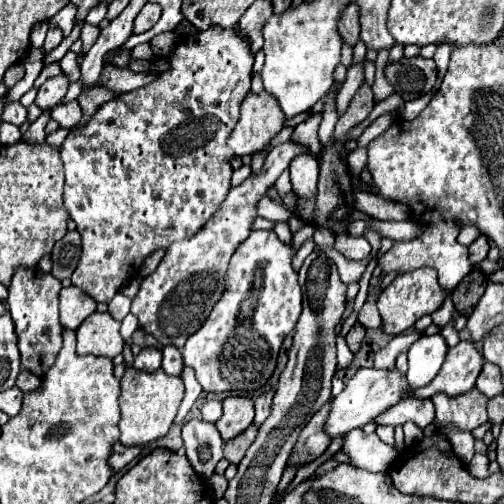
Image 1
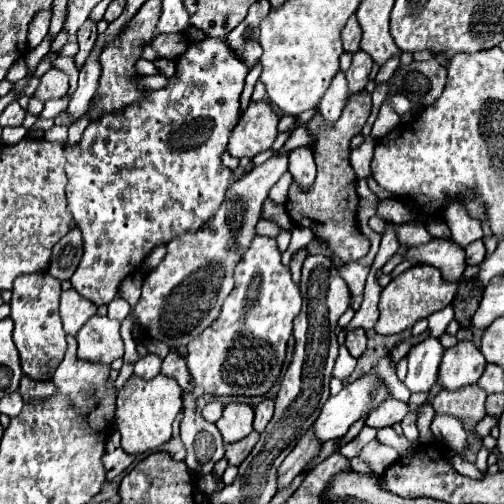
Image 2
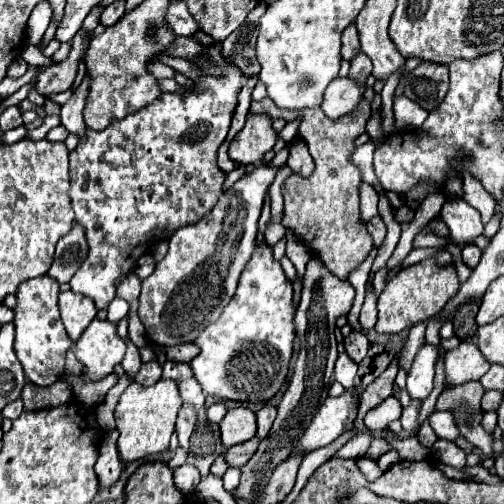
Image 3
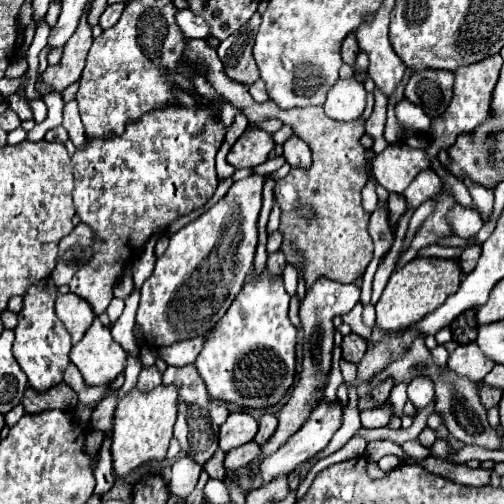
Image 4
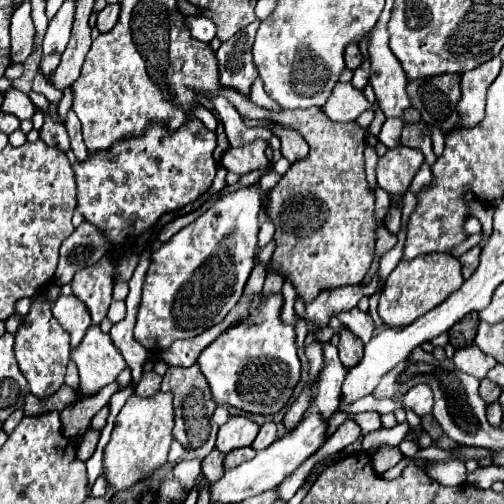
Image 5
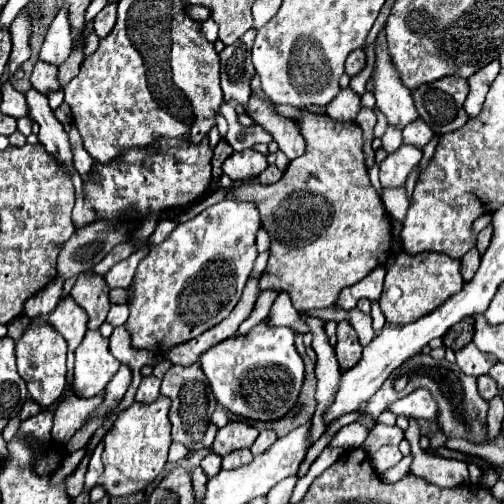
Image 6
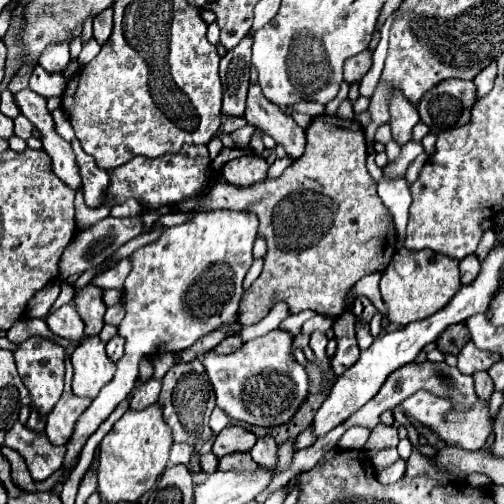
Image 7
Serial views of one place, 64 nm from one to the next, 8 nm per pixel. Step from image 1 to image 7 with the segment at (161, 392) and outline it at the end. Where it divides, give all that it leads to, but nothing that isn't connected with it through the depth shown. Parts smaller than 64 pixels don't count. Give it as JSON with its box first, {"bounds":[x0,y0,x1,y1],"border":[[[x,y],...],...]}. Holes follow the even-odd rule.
{"bounds":[98,404,172,502],"border":[[[152,404],[144,410],[128,410],[114,428],[104,436],[100,444],[100,468],[98,468],[98,492],[108,502],[136,502],[146,490],[150,490],[168,462],[168,450],[172,446],[172,432],[164,422],[160,404]]]}

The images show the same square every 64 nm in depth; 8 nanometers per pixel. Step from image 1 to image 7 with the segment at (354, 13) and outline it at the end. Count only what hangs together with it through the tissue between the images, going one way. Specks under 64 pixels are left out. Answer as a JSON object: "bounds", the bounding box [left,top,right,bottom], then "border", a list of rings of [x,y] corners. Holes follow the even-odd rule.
{"bounds":[344,50,372,84],"border":[[[364,50],[364,52],[348,58],[344,64],[344,80],[348,84],[360,82],[362,76],[370,70],[370,66],[372,66],[372,52],[370,50]]]}

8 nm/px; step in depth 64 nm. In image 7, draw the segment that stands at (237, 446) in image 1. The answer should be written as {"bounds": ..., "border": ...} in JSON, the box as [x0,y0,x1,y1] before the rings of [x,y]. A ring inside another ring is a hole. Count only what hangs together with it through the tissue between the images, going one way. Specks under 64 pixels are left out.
{"bounds":[218,452,256,470],"border":[[[250,452],[228,454],[220,460],[220,466],[218,466],[218,470],[248,470],[248,468],[256,468],[256,462],[252,460]]]}

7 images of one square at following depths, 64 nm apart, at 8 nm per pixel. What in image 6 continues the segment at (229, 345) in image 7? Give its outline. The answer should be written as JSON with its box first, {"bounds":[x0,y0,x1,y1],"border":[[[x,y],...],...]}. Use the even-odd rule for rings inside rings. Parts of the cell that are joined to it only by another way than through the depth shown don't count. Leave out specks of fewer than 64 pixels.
{"bounds":[235,290,278,334],"border":[[[274,290],[264,291],[257,299],[255,307],[248,319],[246,319],[238,328],[235,334],[247,334],[260,320],[266,318],[269,310],[278,296],[278,292]]]}

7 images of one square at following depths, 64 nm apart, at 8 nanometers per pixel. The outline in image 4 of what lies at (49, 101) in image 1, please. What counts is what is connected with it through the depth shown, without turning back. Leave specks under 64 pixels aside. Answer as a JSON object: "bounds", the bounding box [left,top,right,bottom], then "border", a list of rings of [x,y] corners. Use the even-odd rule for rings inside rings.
{"bounds":[42,16,92,92],"border":[[[86,16],[80,20],[74,36],[64,46],[64,56],[56,66],[48,66],[42,74],[42,82],[48,84],[56,92],[64,92],[70,84],[74,84],[80,78],[80,72],[84,68],[86,54],[92,44],[92,28],[86,22]]]}

